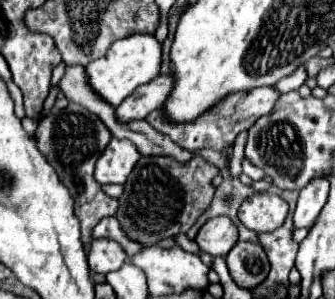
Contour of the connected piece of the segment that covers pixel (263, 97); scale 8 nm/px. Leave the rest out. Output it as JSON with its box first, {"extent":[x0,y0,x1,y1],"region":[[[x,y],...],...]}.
{"extent":[146,87,280,151],"region":[[[258,87],[254,91],[248,91],[248,93],[236,93],[236,95],[230,95],[226,97],[222,103],[216,105],[216,109],[210,109],[206,111],[198,121],[194,123],[186,123],[186,125],[176,125],[176,123],[170,123],[166,121],[166,117],[160,113],[160,111],[152,111],[146,121],[158,129],[160,133],[168,135],[174,143],[182,145],[184,149],[188,151],[198,151],[198,149],[204,149],[204,147],[212,147],[212,149],[224,149],[224,147],[230,147],[236,139],[236,135],[244,129],[250,129],[250,125],[254,125],[256,119],[260,119],[262,115],[270,113],[270,109],[274,107],[276,99],[280,95],[272,89],[272,87]]]}

